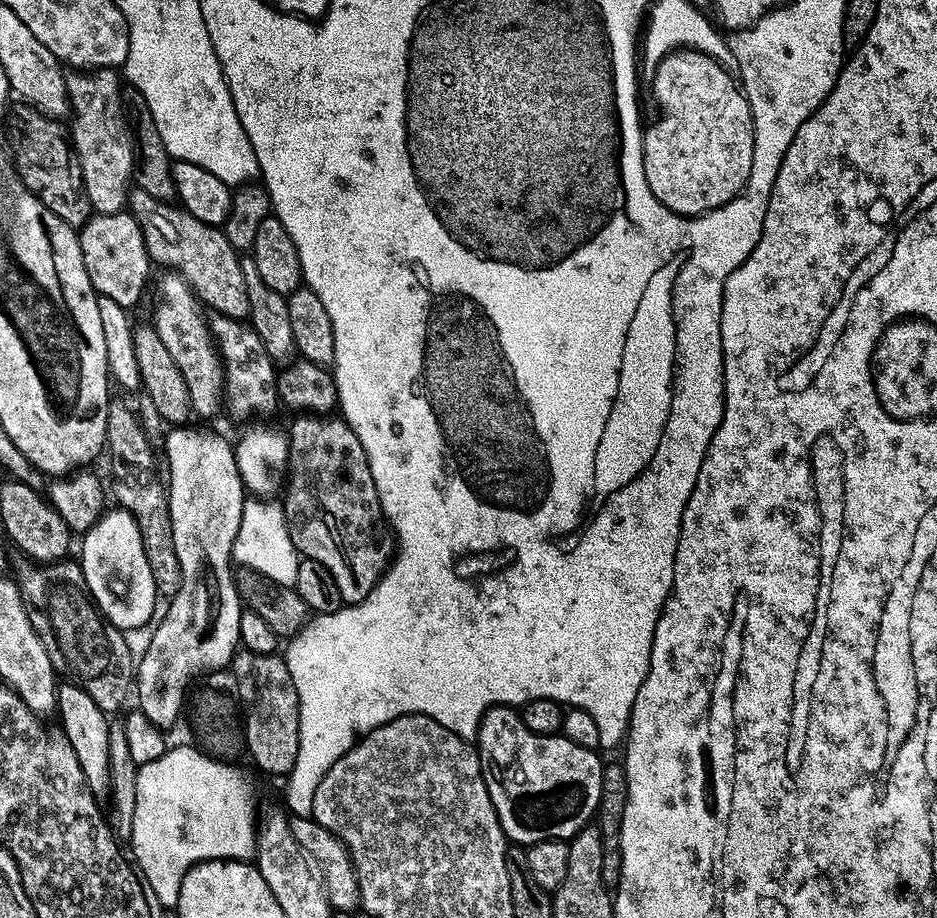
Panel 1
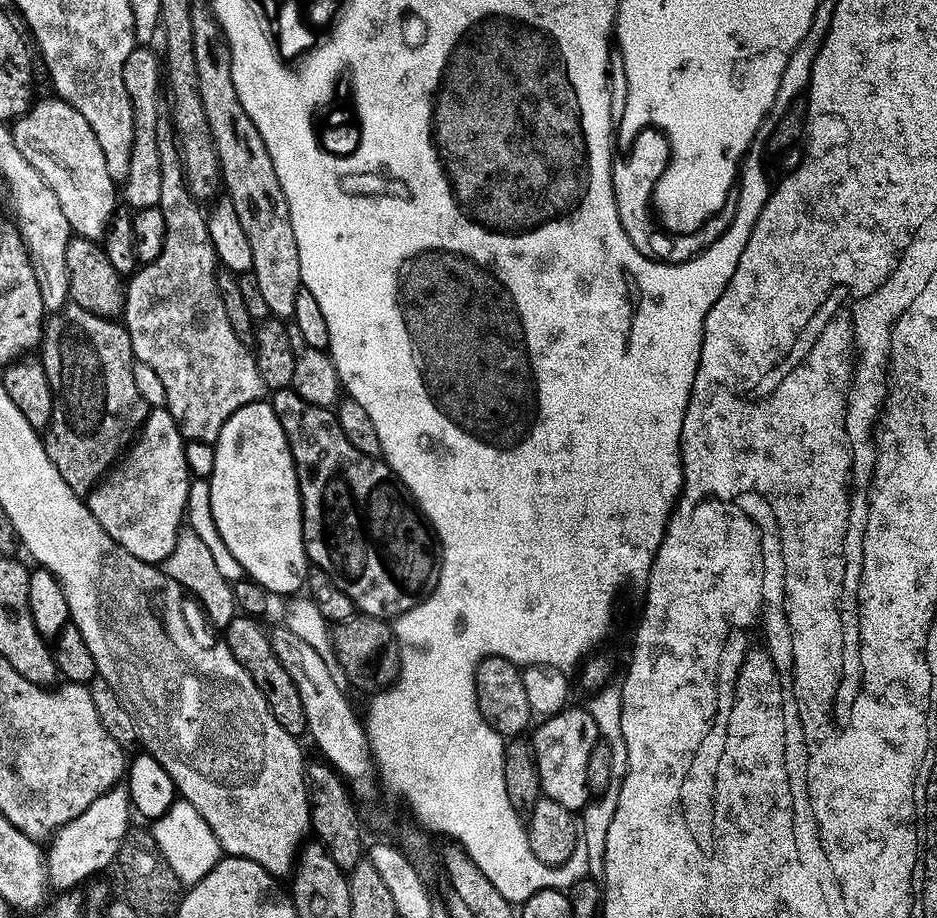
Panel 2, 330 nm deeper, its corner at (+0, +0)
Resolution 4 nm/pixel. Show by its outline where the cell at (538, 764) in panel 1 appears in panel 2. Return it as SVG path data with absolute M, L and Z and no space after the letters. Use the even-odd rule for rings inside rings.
M584 706L566 707L558 714L541 719L539 723L535 725L536 733L530 736L530 743L536 759L541 793L547 799L558 802L558 806L566 806L569 812L579 813L590 800L586 766L590 766L590 750L594 750L600 740L598 726Z

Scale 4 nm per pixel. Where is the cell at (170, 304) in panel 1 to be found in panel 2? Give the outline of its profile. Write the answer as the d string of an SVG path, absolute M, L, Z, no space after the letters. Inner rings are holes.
M168 118L158 122L158 166L162 166L162 194L158 206L162 210L162 218L166 218L166 242L162 246L162 254L158 254L154 262L133 272L127 281L122 323L130 334L133 357L152 367L158 373L162 386L166 386L165 405L185 441L197 440L215 445L230 414L242 406L265 399L264 379L262 374L258 374L256 357L249 345L243 344L238 334L234 334L226 319L226 309L222 307L216 285L218 261L210 242L208 218L201 203L190 194L184 177L180 145Z

